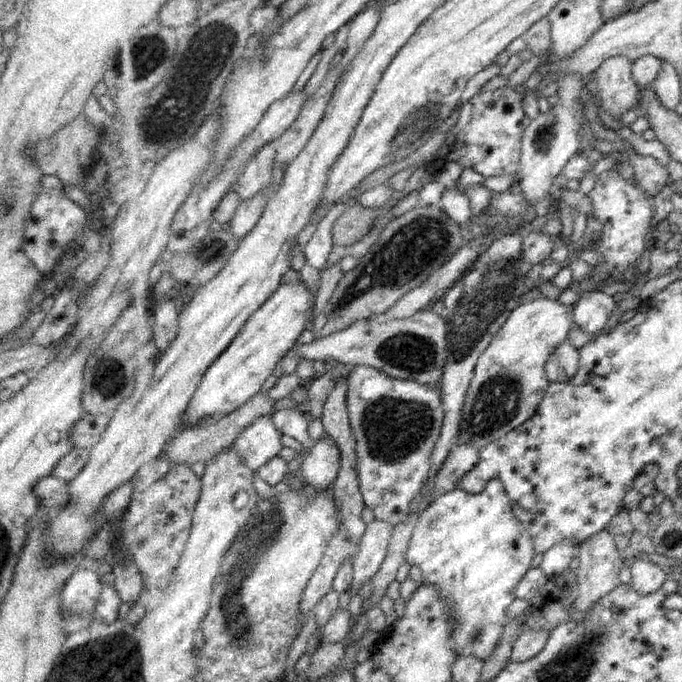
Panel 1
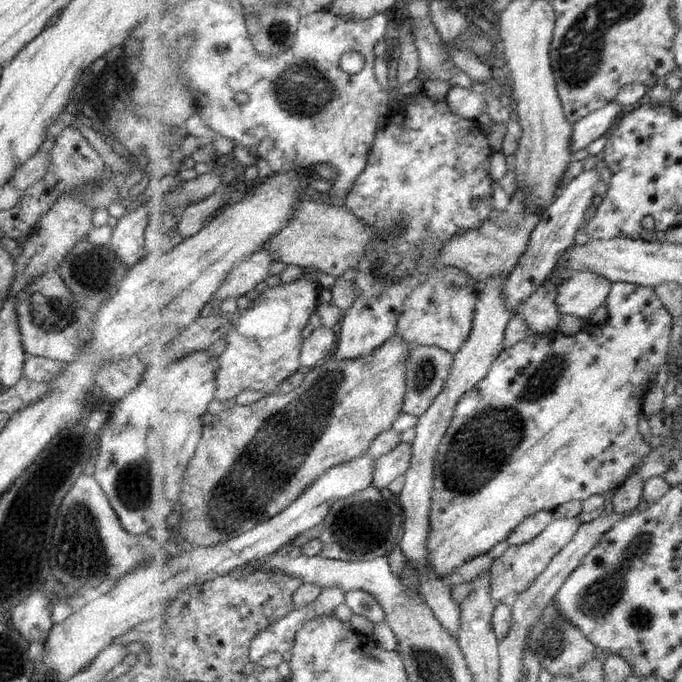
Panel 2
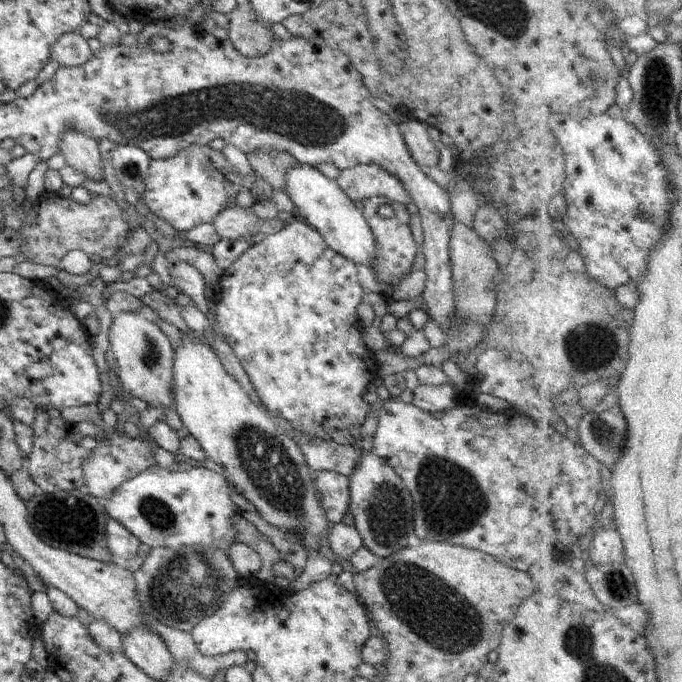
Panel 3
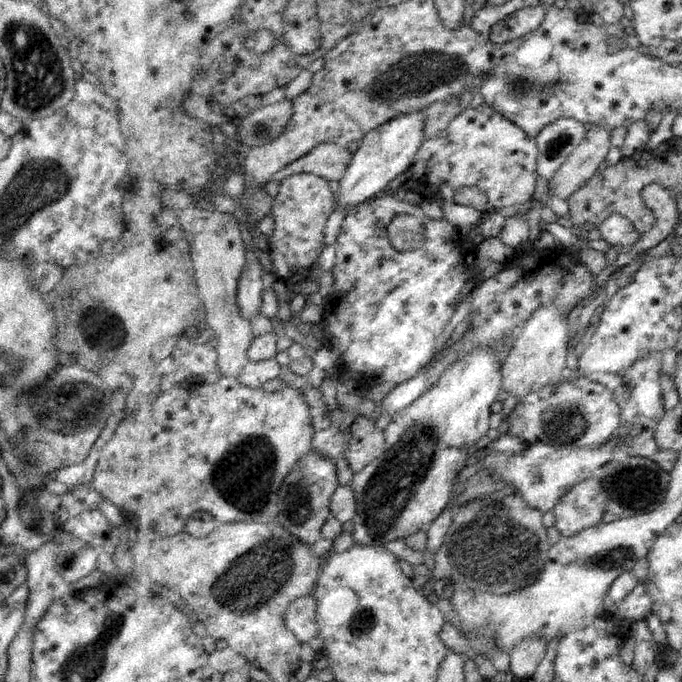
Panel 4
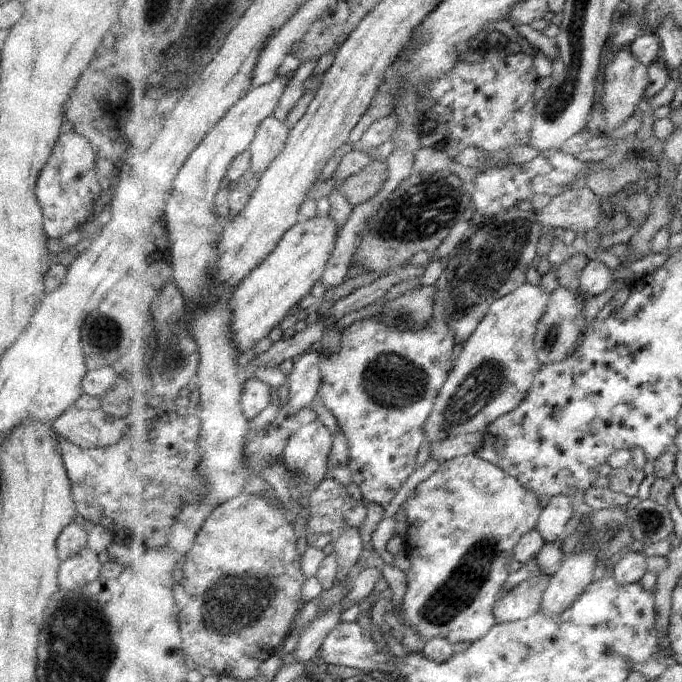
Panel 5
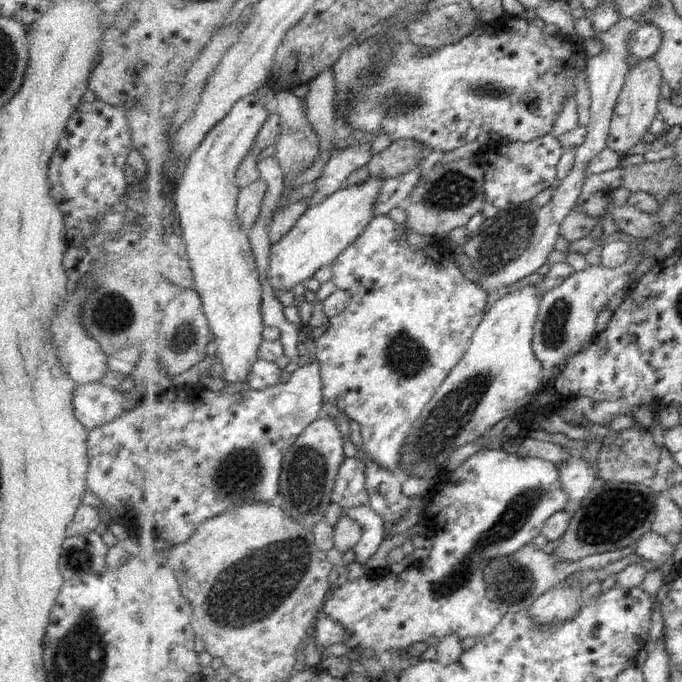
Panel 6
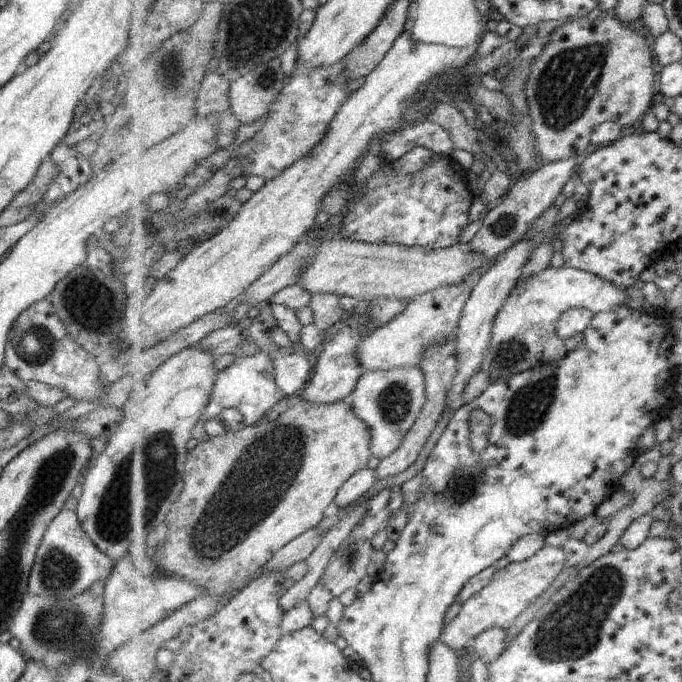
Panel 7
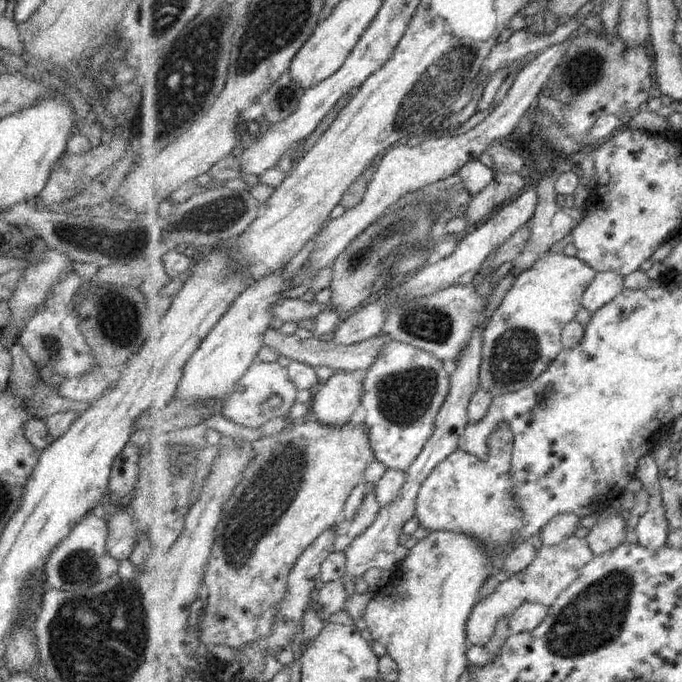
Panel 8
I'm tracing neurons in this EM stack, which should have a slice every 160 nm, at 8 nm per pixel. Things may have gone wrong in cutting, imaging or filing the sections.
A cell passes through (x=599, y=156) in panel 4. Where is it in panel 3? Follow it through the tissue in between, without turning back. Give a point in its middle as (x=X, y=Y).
(x=81, y=154)

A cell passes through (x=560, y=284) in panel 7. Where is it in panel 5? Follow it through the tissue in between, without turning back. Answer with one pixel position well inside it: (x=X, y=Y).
(x=495, y=370)

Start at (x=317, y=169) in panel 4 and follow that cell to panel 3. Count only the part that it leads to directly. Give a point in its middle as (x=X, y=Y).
(x=361, y=182)

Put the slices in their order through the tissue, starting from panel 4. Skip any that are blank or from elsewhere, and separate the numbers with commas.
4, 3, 6, 5, 1, 8, 7, 2

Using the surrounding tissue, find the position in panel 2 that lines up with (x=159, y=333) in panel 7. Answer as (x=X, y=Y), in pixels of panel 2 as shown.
(x=177, y=302)

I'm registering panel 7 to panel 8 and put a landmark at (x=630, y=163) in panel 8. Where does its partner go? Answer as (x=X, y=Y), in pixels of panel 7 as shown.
(x=617, y=173)

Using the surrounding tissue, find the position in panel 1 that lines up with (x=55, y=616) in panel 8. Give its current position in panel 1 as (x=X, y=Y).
(x=50, y=665)

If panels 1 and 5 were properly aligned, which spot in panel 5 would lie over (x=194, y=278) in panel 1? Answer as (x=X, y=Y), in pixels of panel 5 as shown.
(x=194, y=232)

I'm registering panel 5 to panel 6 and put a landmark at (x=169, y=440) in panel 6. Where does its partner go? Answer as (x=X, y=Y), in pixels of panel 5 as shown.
(x=158, y=461)

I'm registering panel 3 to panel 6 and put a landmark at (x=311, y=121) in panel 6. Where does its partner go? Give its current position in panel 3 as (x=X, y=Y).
(x=387, y=140)

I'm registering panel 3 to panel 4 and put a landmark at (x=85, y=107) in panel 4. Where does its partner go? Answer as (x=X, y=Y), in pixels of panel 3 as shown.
(x=603, y=138)

